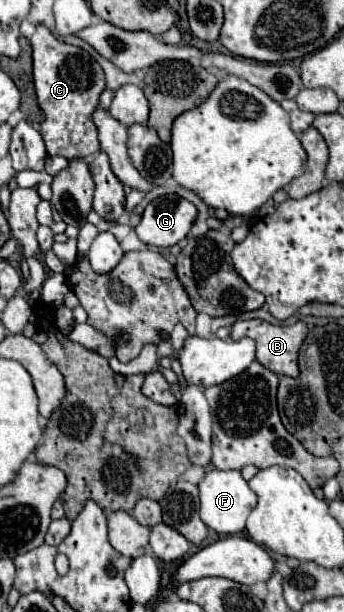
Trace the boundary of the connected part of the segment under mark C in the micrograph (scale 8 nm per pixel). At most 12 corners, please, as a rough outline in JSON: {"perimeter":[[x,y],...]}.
{"perimeter":[[42,24],[30,44],[46,152],[100,150],[92,114],[106,90],[86,50]]}

